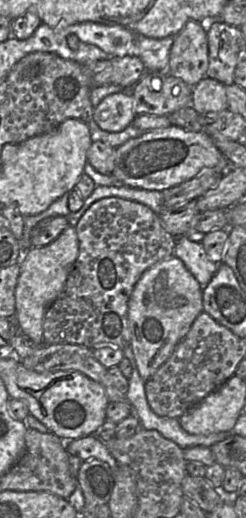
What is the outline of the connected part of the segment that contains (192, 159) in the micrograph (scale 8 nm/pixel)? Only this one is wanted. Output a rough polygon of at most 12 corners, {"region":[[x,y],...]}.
{"region":[[170,125],[116,147],[112,176],[163,191],[230,167],[210,136]]}

